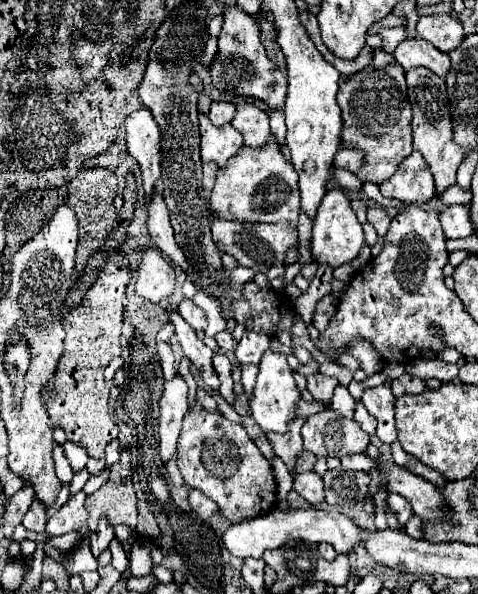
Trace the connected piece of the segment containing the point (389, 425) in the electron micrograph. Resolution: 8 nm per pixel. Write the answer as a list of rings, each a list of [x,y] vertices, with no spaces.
[[[388,384],[365,389],[361,403],[365,409],[377,419],[377,437],[381,443],[391,445],[397,439],[395,429],[395,400],[391,387]]]

